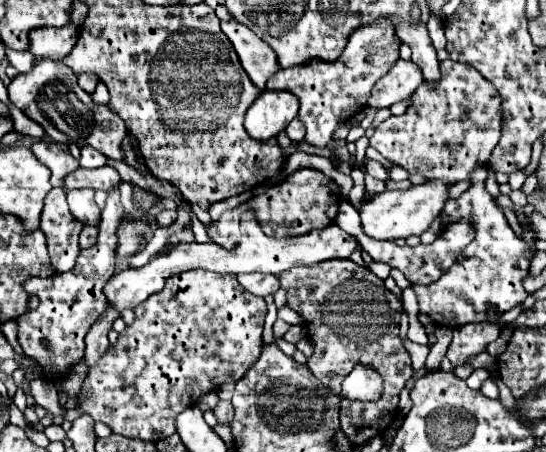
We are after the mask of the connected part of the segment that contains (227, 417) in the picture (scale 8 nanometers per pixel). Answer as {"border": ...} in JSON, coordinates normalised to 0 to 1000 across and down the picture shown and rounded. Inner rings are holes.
{"border":[[[401,887],[390,909],[394,909],[401,936],[419,936],[427,923],[427,896],[419,887]]]}

